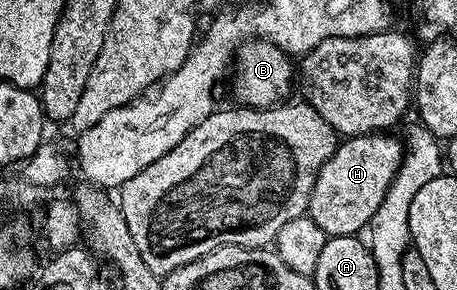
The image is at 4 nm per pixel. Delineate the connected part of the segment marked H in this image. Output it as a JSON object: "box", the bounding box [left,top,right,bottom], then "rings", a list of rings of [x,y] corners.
{"box":[307,132,404,238],"rings":[[[378,132],[340,141],[333,157],[325,160],[321,172],[317,172],[307,214],[328,238],[355,236],[358,230],[370,227],[371,218],[381,208],[381,200],[385,200],[385,192],[389,192],[403,162],[404,147],[400,139],[398,142],[391,136]]]}

